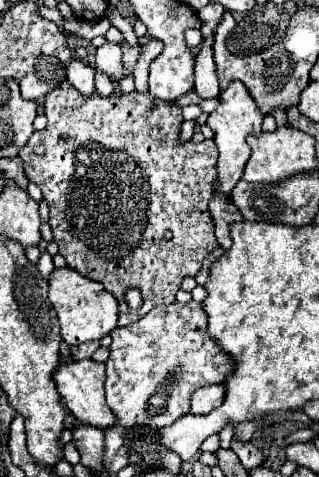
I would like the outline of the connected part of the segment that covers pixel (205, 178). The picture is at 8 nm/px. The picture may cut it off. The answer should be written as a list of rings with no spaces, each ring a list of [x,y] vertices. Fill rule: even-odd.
[[[68,80],[52,90],[50,94],[46,94],[44,100],[44,108],[46,108],[46,118],[48,118],[48,128],[44,132],[34,132],[32,138],[26,142],[26,146],[20,152],[20,158],[24,162],[24,172],[26,176],[42,190],[44,200],[50,206],[50,226],[54,232],[54,240],[60,248],[60,254],[66,258],[68,268],[78,270],[80,274],[84,274],[90,280],[98,280],[106,286],[108,292],[112,292],[118,302],[120,302],[120,316],[118,316],[118,326],[126,326],[130,322],[140,320],[144,314],[148,314],[148,310],[152,310],[152,306],[160,306],[160,304],[172,304],[176,298],[176,292],[180,290],[180,282],[186,276],[196,276],[202,268],[202,260],[214,250],[218,248],[218,242],[214,238],[214,220],[210,216],[208,210],[208,202],[214,196],[212,184],[216,180],[216,158],[218,158],[218,150],[212,139],[206,139],[201,143],[194,142],[178,142],[178,132],[180,132],[180,124],[182,124],[182,116],[180,116],[180,108],[170,108],[170,102],[162,102],[162,100],[152,100],[152,96],[148,92],[144,94],[124,94],[120,98],[110,96],[110,98],[100,98],[98,94],[92,96],[82,96]],[[164,230],[172,230],[174,236],[170,240],[164,238]],[[130,288],[138,288],[142,294],[142,306],[138,310],[132,310],[124,296],[126,290]]]

